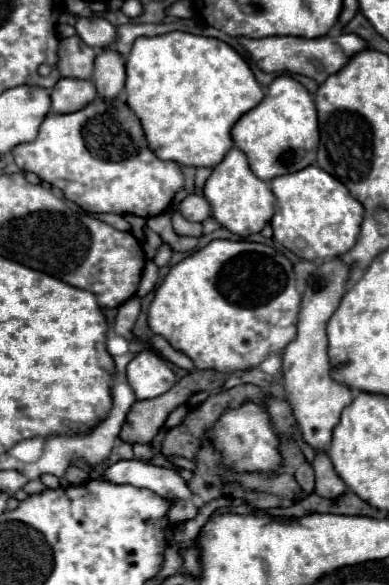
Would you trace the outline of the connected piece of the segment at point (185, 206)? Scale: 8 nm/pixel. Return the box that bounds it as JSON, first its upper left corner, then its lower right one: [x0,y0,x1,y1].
[179,195,211,221]

